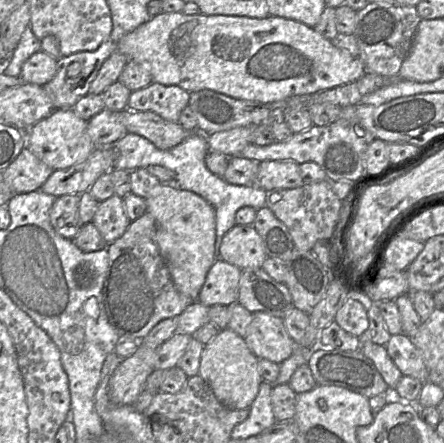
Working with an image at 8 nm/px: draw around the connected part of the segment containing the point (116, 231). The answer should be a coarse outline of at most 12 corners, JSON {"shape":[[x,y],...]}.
{"shape":[[123,198],[99,202],[91,221],[107,244],[128,228]]}

